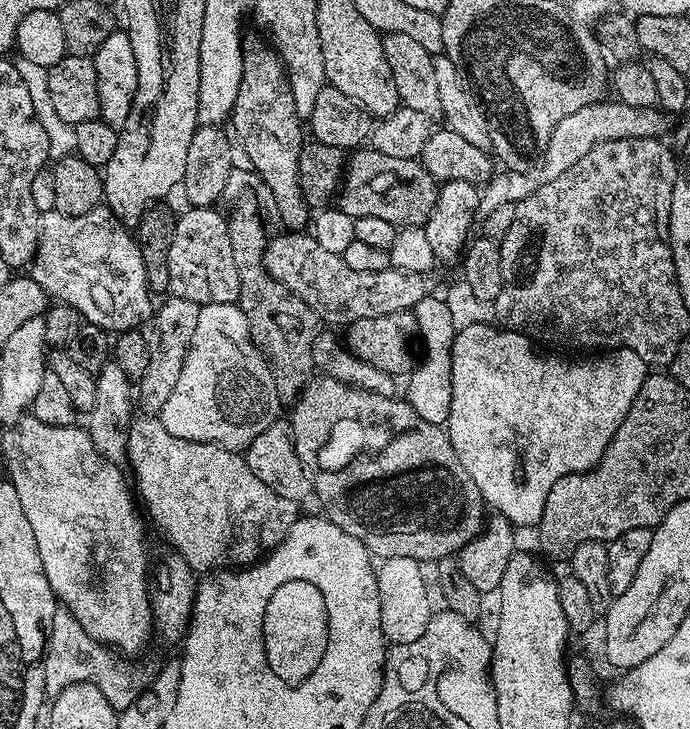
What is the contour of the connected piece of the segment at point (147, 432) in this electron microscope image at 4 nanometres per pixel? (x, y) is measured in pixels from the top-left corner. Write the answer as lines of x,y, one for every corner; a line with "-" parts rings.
144,414
141,417
141,420
140,417
133,419
126,432
126,460
127,463
132,463
132,472
136,475
136,484
134,480
135,491
138,493
138,500
142,508
142,503
144,503
145,509
143,508
143,511
145,513
148,511
156,519
156,524
164,531
165,538
176,547
176,552
180,555
177,557
187,564
193,573
208,574
213,570
239,570
247,568
257,563
261,557
271,552
273,548
277,548
286,539
288,531
292,529
294,522
298,518
298,512
296,512
296,508
298,508
297,501
287,500
278,494
274,494
274,490
270,490
266,486
266,482
262,482
262,478
258,478
252,473
247,459
239,451
223,448
220,444
203,444
202,442
194,442
186,438
174,438
170,434
170,430
166,430
166,426
162,426
162,422
155,415

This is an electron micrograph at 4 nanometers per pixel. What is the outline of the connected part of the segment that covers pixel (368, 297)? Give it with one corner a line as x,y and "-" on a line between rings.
296,230
281,233
273,235
264,248
263,266
272,278
300,301
306,302
327,325
347,326
358,318
411,311
431,293
427,275
405,272
398,267
363,273
347,266
343,255
323,249
311,233

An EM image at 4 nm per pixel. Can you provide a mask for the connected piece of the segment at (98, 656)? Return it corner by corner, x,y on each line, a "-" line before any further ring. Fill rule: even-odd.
58,610
54,614
52,628
48,631
48,643
44,649
44,691
54,698
68,684
93,684
102,690
106,702
124,712
126,706
136,701
142,691
142,680
136,676
124,676
124,664
119,655
113,654
105,645
100,644
67,610
-
112,655
112,656
111,656

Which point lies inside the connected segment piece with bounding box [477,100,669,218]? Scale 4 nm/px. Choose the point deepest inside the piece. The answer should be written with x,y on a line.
609,120

